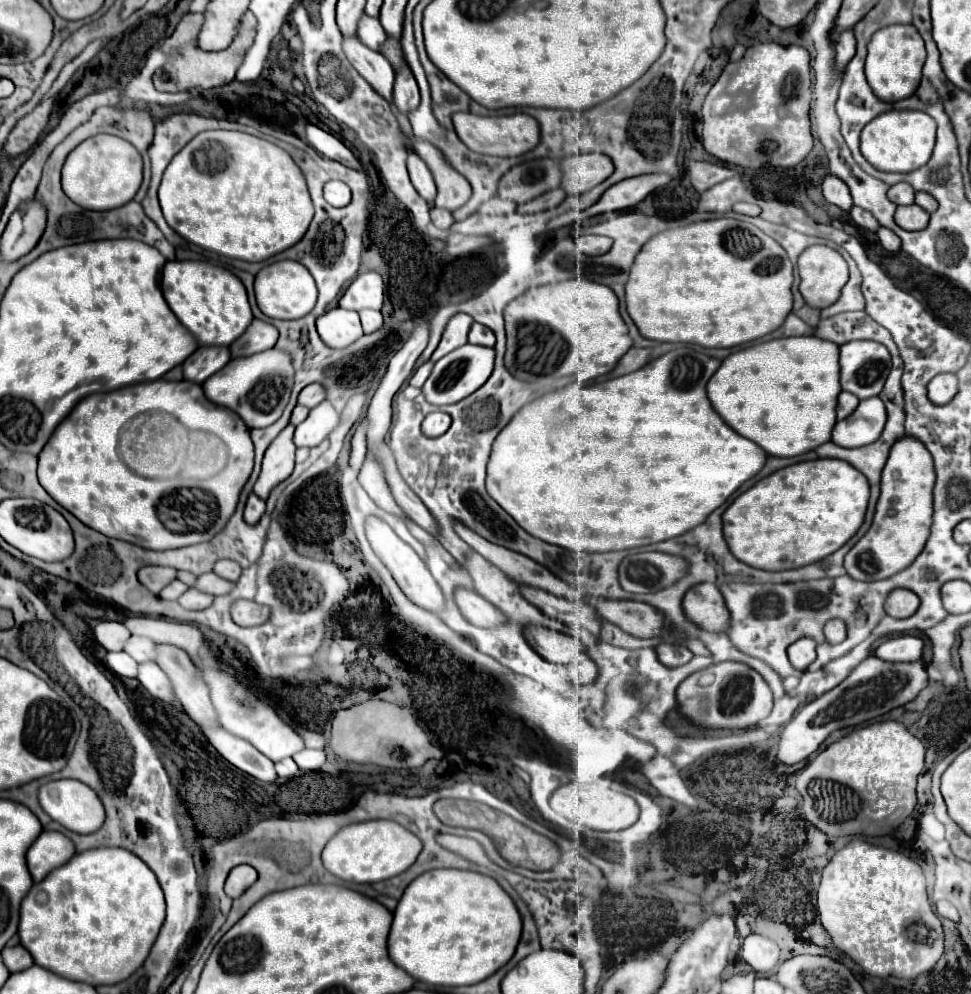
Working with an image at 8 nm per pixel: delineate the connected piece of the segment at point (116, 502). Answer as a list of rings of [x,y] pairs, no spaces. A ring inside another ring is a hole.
[[[158,379],[158,381],[146,381],[146,383],[130,385],[124,389],[116,389],[112,393],[104,393],[104,395],[84,397],[72,409],[72,413],[54,429],[46,447],[40,451],[38,481],[58,505],[62,505],[66,511],[70,511],[84,525],[104,533],[106,537],[122,539],[122,541],[134,543],[144,549],[162,551],[162,549],[178,549],[178,547],[204,543],[204,541],[212,539],[218,531],[222,531],[238,505],[240,491],[246,485],[246,481],[252,473],[252,467],[254,467],[254,447],[252,447],[252,439],[250,439],[250,429],[242,423],[242,419],[238,419],[238,415],[234,415],[234,411],[210,403],[204,397],[204,391],[198,383]],[[138,411],[170,411],[170,415],[174,415],[180,423],[186,423],[186,427],[190,427],[192,431],[202,429],[202,431],[218,435],[228,447],[228,455],[230,455],[228,465],[224,467],[224,471],[220,471],[212,479],[204,479],[204,481],[180,479],[180,477],[178,479],[140,477],[138,473],[130,471],[118,455],[120,427],[122,427],[122,423],[126,423],[126,419],[132,419],[134,415],[138,415]],[[162,499],[174,499],[174,511],[180,511],[180,509],[184,511],[184,531],[168,529],[160,521],[158,505]]]

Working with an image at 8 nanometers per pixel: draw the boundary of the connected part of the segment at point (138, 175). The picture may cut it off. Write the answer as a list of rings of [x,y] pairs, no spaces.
[[[94,135],[80,143],[66,159],[62,169],[62,189],[80,207],[108,211],[134,199],[142,183],[142,157],[134,145],[116,135]]]

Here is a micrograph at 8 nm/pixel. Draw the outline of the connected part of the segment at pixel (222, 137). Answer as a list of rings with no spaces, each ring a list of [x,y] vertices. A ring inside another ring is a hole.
[[[204,131],[196,135],[166,167],[158,199],[166,221],[180,237],[202,249],[242,261],[266,261],[268,257],[292,247],[298,239],[302,239],[314,217],[306,179],[292,157],[278,145],[242,131]],[[212,143],[222,143],[228,153],[226,167],[218,173],[212,173],[212,153],[202,155],[204,161],[200,163],[196,161],[196,145],[210,147]]]

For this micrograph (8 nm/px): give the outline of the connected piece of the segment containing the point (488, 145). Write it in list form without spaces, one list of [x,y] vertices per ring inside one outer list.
[[[456,113],[452,117],[454,129],[462,143],[476,153],[496,155],[496,157],[520,157],[532,151],[540,141],[538,121],[526,113],[504,115],[504,117],[480,117],[474,113]]]

